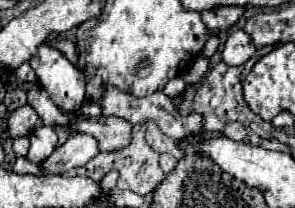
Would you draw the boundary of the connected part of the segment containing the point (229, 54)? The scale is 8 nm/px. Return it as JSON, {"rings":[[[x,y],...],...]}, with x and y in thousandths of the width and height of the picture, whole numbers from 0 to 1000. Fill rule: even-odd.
{"rings":[[[797,144],[769,202],[763,202],[763,231],[749,250],[749,279],[763,308],[776,317],[817,317],[831,308],[851,269],[864,260],[864,221],[844,183],[844,163],[831,163],[824,144]]]}

